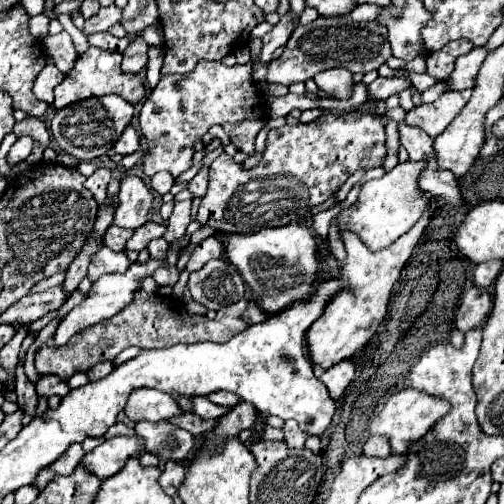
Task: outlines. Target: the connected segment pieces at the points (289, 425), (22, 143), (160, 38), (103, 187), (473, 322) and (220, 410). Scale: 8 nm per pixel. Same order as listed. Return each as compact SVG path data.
M287 420L285 426L283 426L283 436L285 436L285 444L291 446L291 448L303 448L305 440L307 440L307 434L303 430L299 430L297 422L295 420Z
M29 136L19 138L19 140L11 146L11 150L9 150L9 154L7 154L9 166L15 166L15 164L23 162L23 160L31 154L31 150L33 150L33 140L31 140Z
M158 23L145 28L141 37L149 46L163 48L163 44L165 44L163 30Z
M99 168L93 176L89 176L85 180L87 190L91 190L91 194L97 202L103 202L103 198L107 198L107 182L109 180L111 180L111 170L107 170L107 168Z
M473 286L465 292L463 304L457 310L457 328L461 332L467 332L471 328L477 328L485 322L485 318L491 312L491 298L485 290Z
M193 398L193 412L203 420L219 420L223 414L229 412L225 406L215 406L207 398Z

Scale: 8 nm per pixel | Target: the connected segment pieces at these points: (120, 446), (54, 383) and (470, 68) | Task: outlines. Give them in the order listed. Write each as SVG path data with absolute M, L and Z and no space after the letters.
M119 436L99 444L95 450L85 454L79 464L83 464L85 470L91 470L91 474L103 480L119 472L127 458L141 452L143 452L143 440L139 436L131 436L131 438Z
M43 376L43 378L37 382L37 394L39 394L39 396L51 396L51 394L65 396L67 392L71 392L71 388L69 388L67 382L63 382L61 378Z
M479 46L479 48L473 48L469 54L457 58L455 70L447 78L447 90L461 92L461 90L473 88L475 86L475 78L477 78L477 72L479 72L483 60L487 58L487 54L489 54L489 50Z

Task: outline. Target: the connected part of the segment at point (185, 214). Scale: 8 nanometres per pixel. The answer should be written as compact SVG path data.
M191 200L175 202L175 210L173 210L171 218L167 220L167 232L163 234L163 238L167 242L175 242L175 240L183 238L189 222L191 222Z

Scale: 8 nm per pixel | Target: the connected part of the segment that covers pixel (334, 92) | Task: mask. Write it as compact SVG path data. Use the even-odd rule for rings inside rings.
M345 68L323 70L313 80L319 86L319 90L337 98L349 98L353 92L353 74Z

